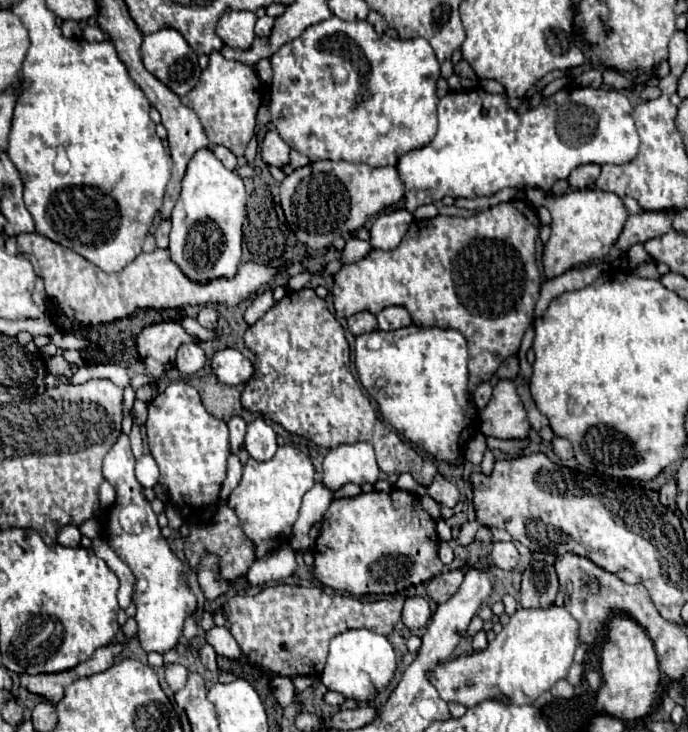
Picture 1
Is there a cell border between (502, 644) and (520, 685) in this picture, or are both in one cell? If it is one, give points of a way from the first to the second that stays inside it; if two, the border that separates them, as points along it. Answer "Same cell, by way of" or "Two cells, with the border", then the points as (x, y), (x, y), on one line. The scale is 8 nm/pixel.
Same cell, by way of (504, 663)

